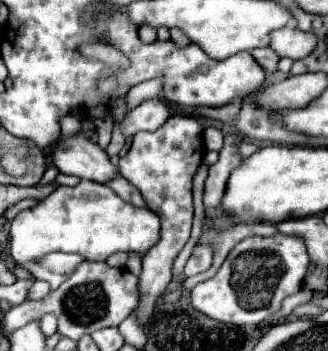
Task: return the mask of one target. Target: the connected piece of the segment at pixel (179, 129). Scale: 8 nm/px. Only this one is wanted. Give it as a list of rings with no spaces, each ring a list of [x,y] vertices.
[[[174,113],[162,127],[152,133],[136,133],[132,139],[130,151],[120,159],[120,175],[126,177],[144,197],[146,207],[154,211],[162,221],[160,241],[142,258],[142,271],[138,277],[140,301],[134,309],[134,315],[140,327],[154,313],[154,305],[158,297],[166,291],[172,279],[172,263],[176,255],[182,251],[190,237],[194,207],[192,207],[192,177],[204,157],[206,149],[202,143],[202,127],[200,123],[182,113]]]

